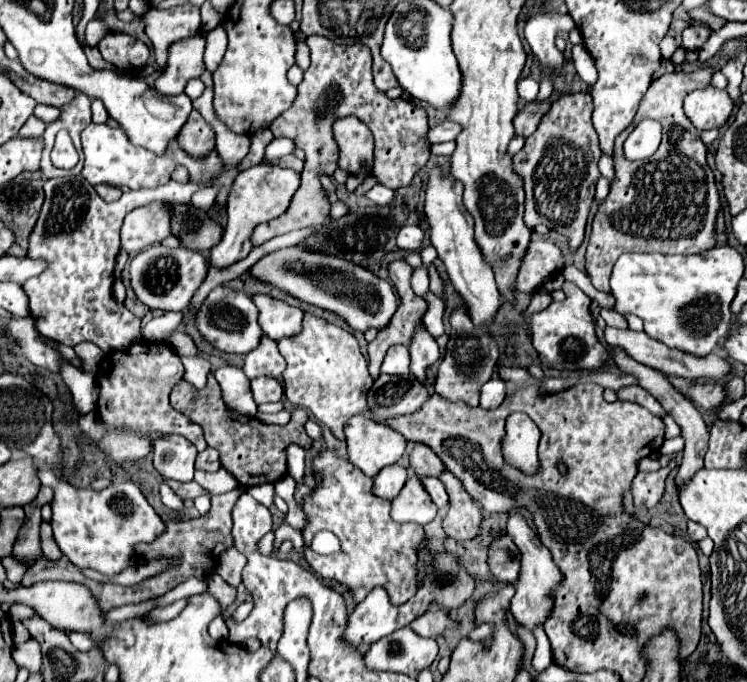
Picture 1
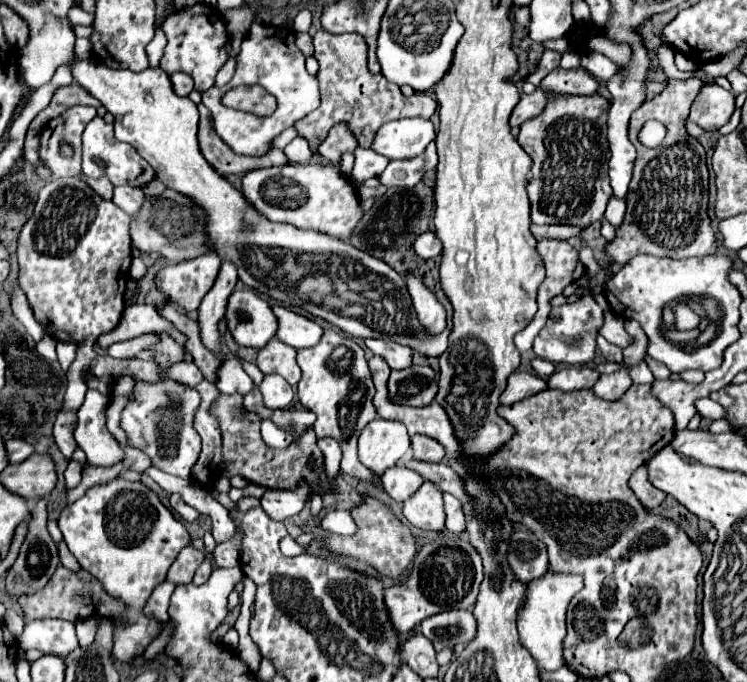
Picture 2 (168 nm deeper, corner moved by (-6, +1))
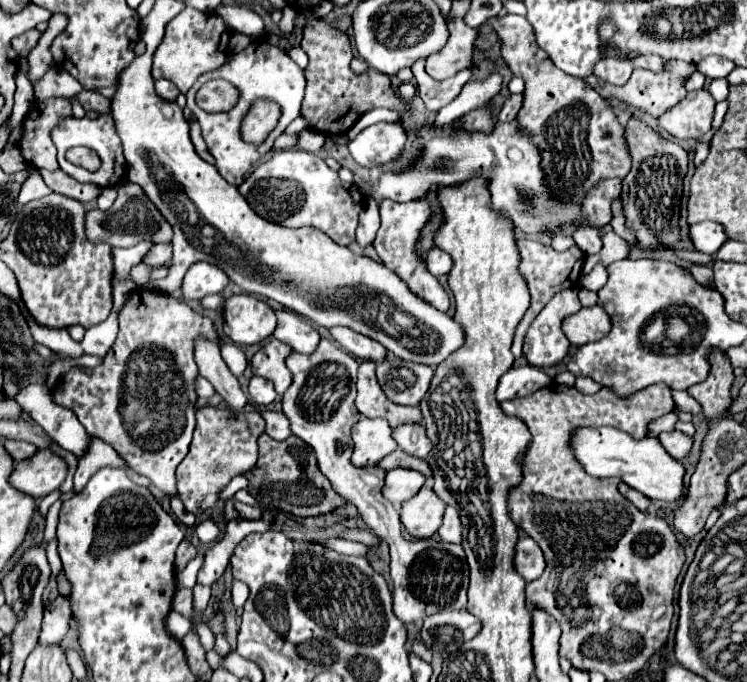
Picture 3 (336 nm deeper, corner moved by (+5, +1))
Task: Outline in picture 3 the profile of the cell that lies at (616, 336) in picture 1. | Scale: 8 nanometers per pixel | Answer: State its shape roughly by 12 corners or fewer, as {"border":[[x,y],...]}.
{"border":[[600,306],[582,308],[564,320],[574,346],[596,342],[610,332]]}

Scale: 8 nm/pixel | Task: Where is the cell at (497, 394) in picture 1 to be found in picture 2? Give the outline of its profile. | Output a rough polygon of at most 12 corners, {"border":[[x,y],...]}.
{"border":[[513,372],[501,404],[515,404],[547,390],[547,380]]}

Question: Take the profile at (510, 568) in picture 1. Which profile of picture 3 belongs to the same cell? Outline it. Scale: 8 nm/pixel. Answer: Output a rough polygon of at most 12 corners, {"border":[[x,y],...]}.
{"border":[[530,536],[514,548],[514,568],[526,580],[544,572],[544,556]]}

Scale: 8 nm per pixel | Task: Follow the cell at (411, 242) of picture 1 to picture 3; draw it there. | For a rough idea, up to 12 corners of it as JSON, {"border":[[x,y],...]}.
{"border":[[438,246],[426,250],[430,274],[446,276],[452,258]]}

